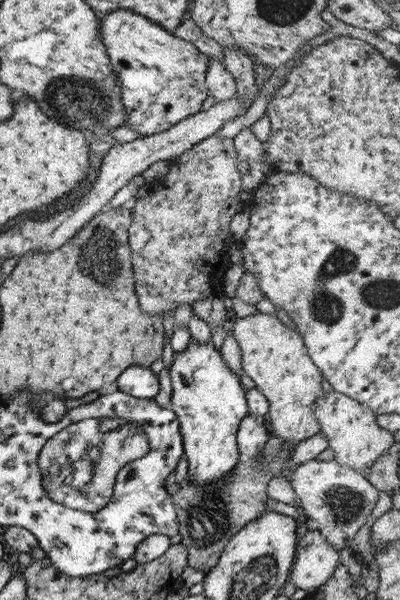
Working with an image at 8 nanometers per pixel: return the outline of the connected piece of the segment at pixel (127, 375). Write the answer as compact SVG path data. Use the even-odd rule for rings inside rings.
M140 365L127 366L117 377L114 387L134 398L153 398L159 389L157 377Z

